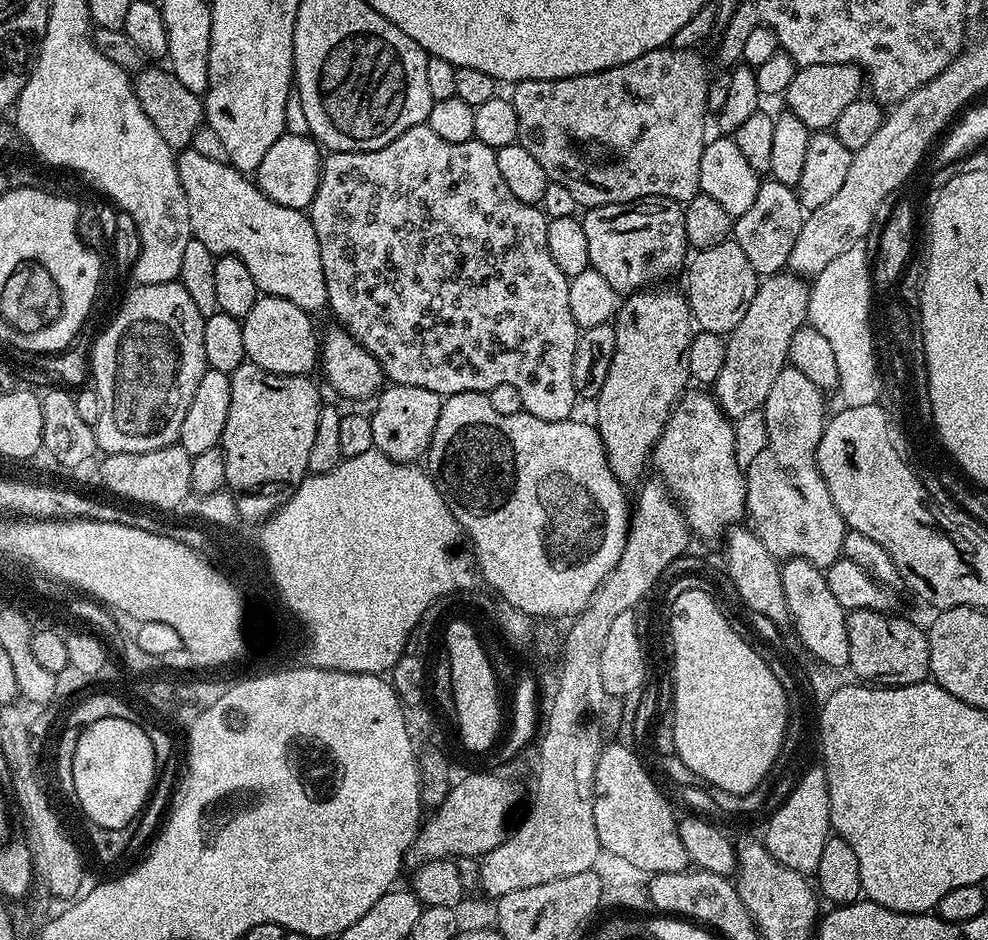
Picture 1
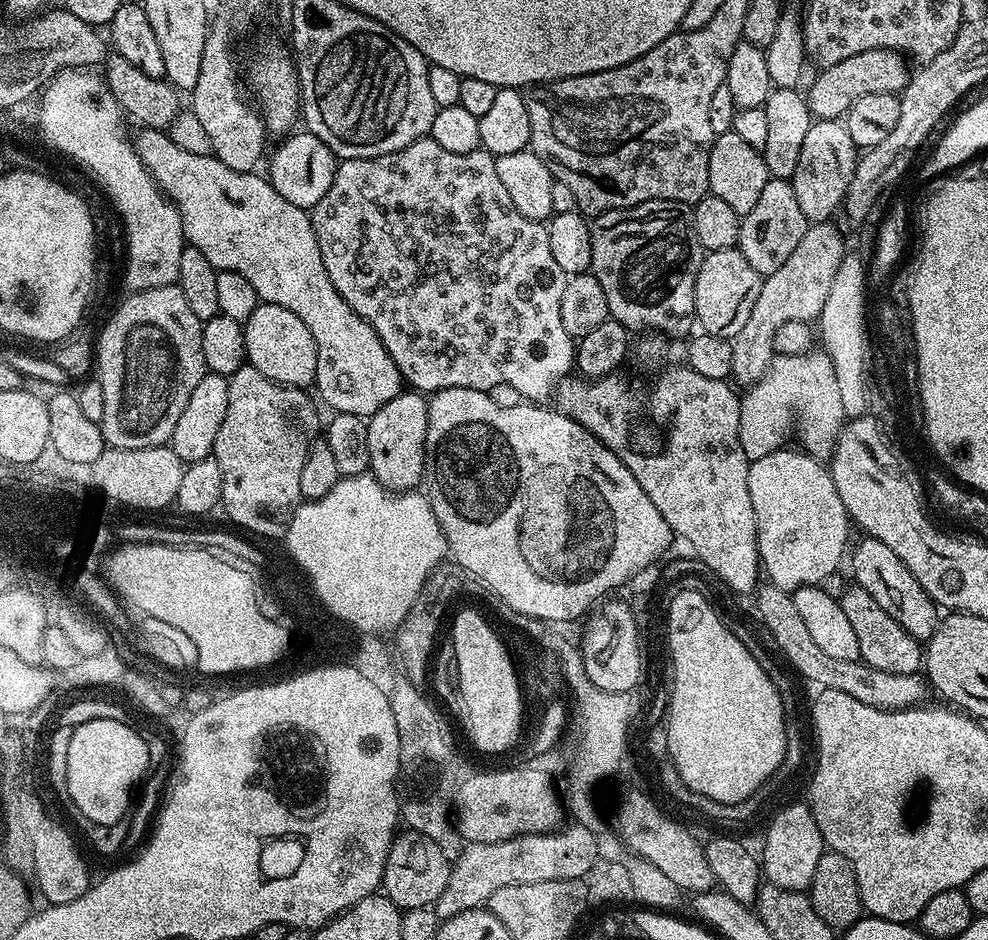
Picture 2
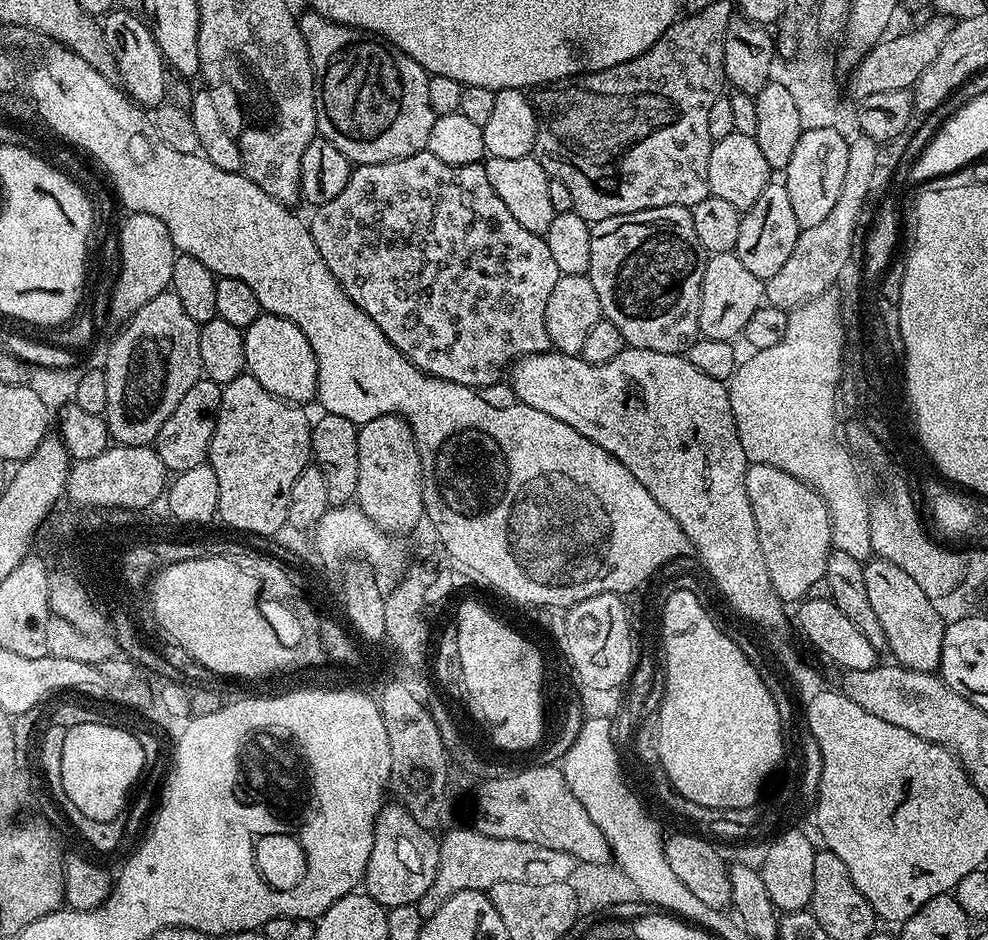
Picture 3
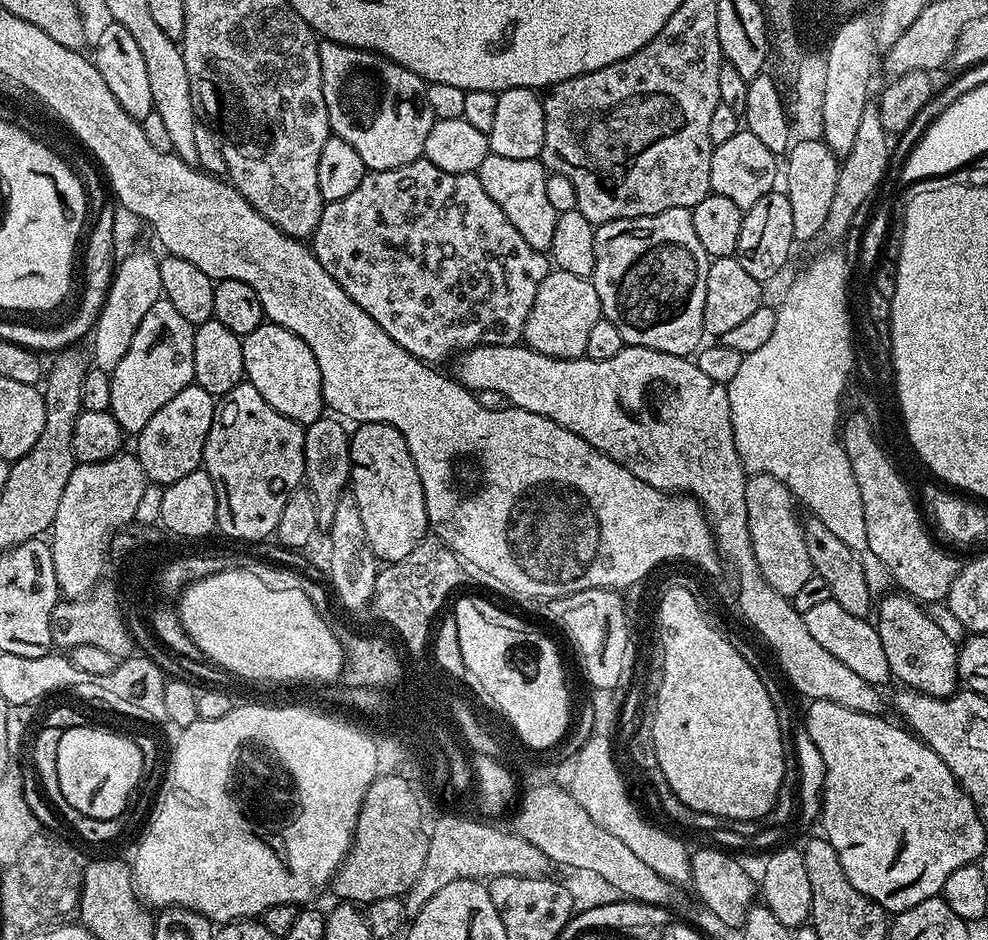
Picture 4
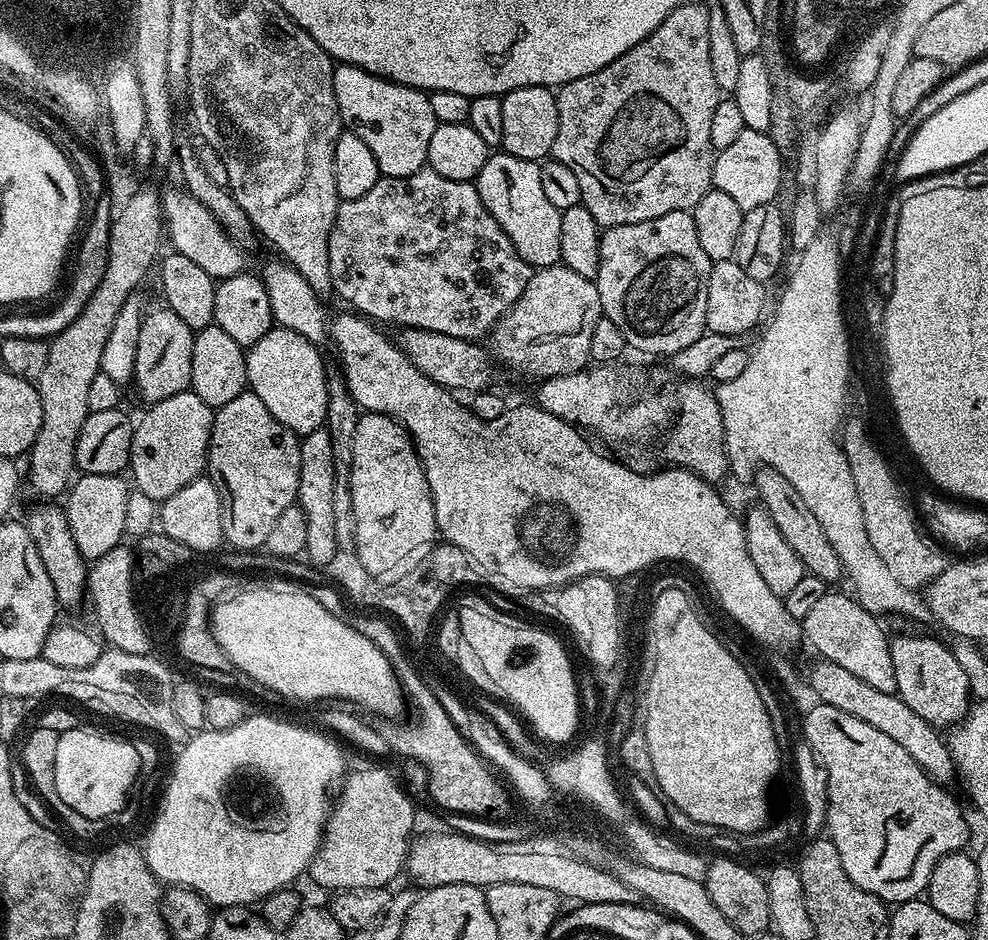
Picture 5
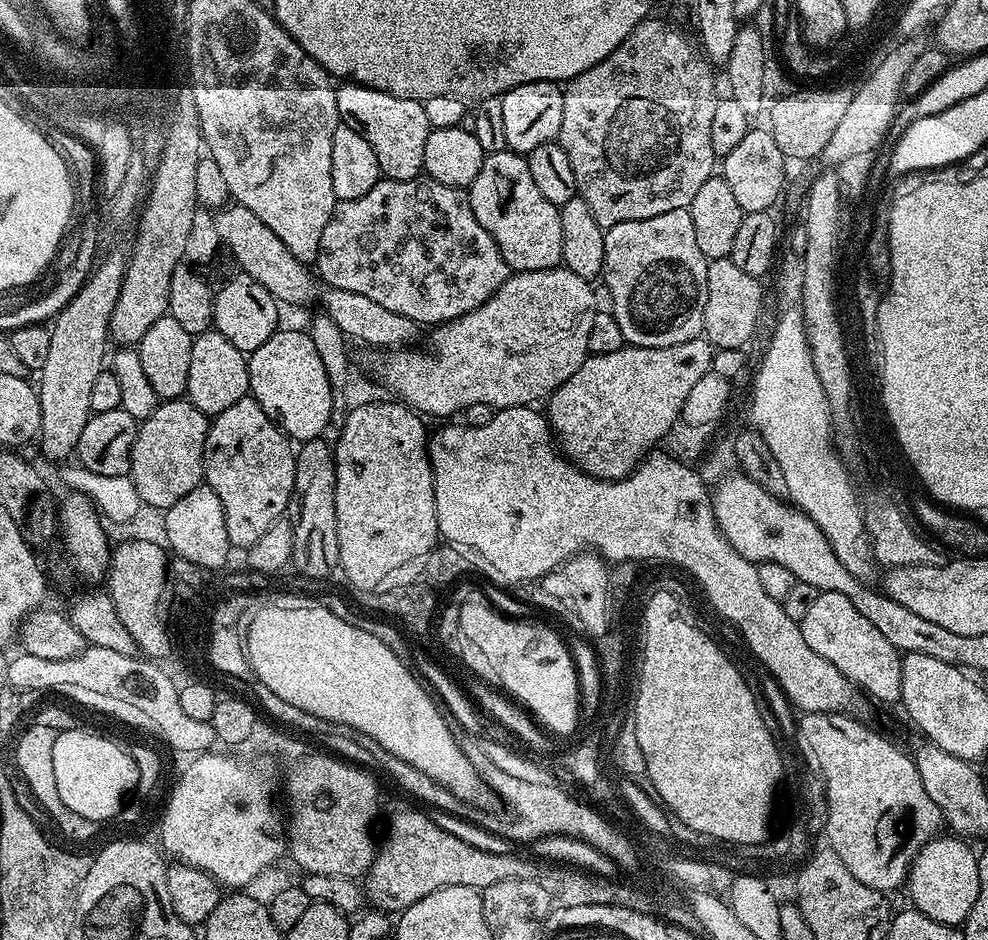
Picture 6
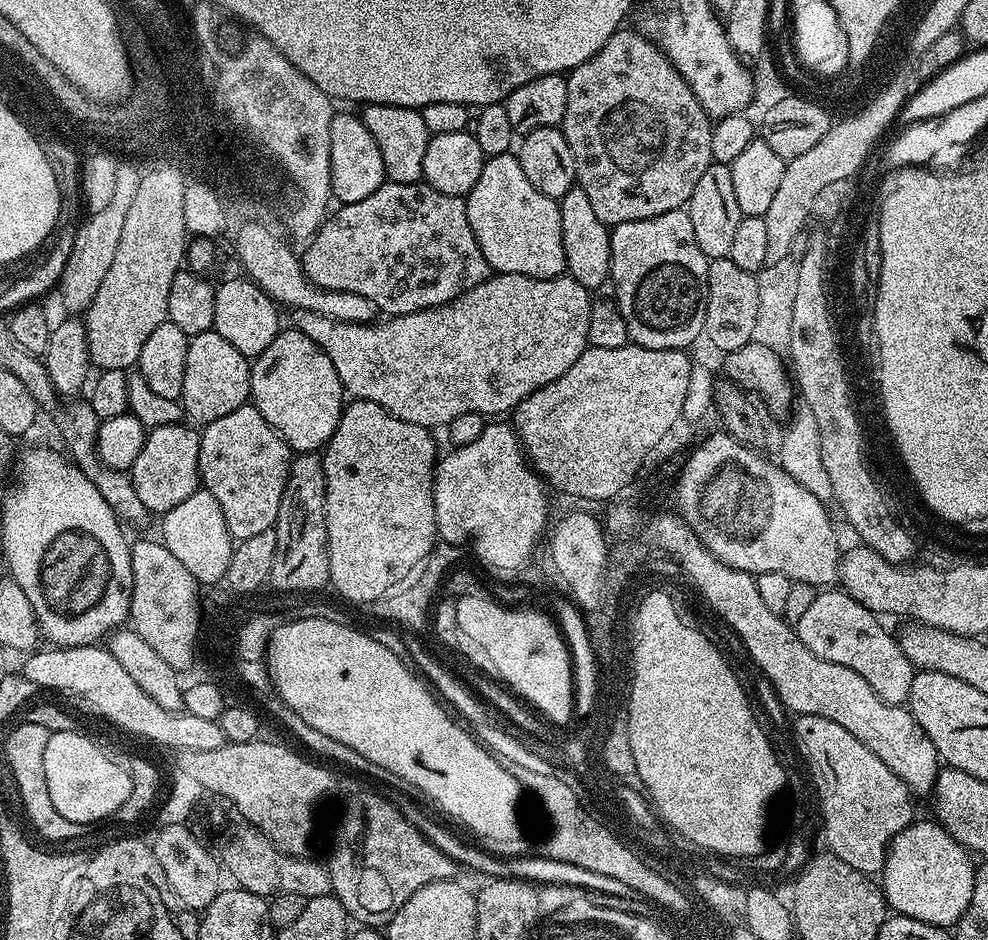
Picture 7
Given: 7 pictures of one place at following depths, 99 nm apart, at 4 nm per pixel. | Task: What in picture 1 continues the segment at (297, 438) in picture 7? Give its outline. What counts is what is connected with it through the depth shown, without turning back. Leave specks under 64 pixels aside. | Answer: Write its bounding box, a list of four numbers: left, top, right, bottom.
[242,295,321,376]

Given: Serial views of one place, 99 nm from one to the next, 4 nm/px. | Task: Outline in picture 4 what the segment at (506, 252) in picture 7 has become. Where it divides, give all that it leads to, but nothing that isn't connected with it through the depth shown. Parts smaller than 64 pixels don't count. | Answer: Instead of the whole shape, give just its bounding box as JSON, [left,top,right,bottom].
[479,155,558,253]

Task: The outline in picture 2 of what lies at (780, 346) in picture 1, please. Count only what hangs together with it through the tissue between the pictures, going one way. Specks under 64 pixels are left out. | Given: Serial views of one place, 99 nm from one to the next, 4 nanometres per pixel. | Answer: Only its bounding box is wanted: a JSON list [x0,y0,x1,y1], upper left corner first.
[731,222,846,386]

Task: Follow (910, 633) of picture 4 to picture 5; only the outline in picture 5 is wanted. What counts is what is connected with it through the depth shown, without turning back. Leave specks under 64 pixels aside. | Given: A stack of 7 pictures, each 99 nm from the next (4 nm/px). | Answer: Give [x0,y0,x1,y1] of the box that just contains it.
[890,636,970,730]

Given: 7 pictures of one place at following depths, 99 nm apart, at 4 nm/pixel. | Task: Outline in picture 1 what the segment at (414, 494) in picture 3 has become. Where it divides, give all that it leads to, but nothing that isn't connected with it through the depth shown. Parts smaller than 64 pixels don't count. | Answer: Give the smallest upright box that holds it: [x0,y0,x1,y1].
[370,384,444,464]

